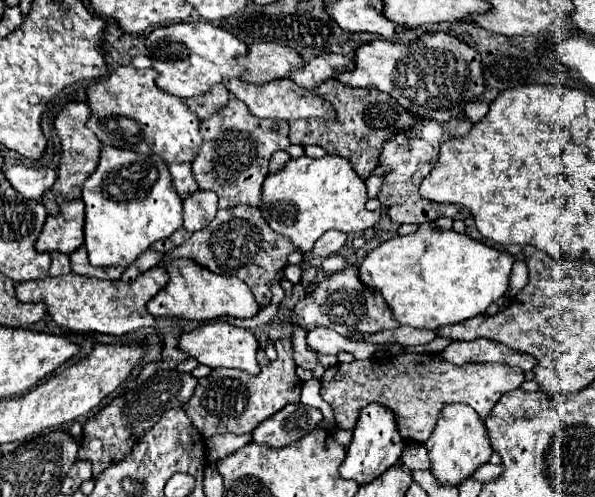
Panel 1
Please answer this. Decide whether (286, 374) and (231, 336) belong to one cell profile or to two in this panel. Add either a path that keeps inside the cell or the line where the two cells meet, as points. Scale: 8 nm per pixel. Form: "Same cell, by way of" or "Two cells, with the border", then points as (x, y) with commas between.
Two cells, with the border (213, 369), (226, 367), (245, 370), (253, 375), (259, 374), (260, 367), (257, 361), (259, 347)

